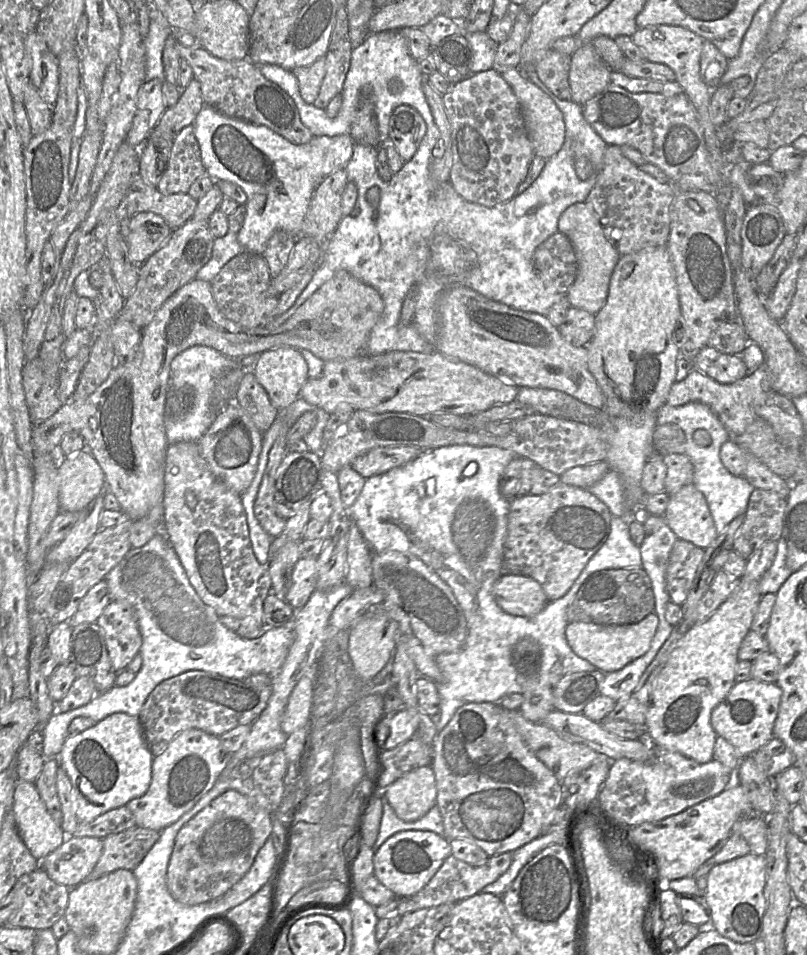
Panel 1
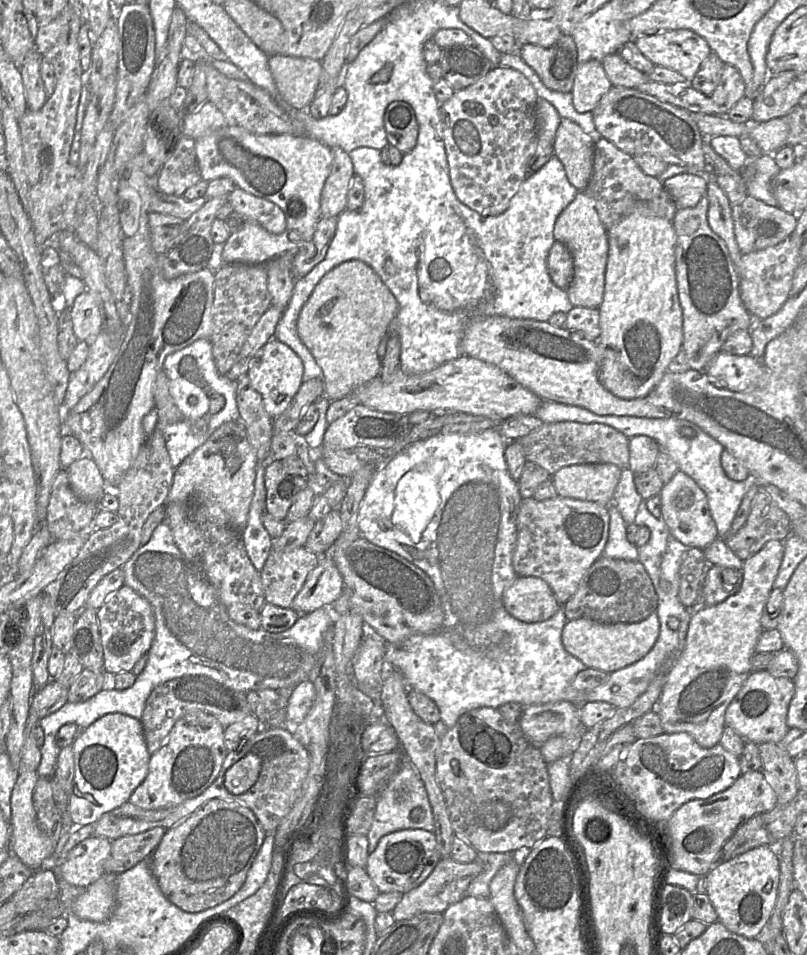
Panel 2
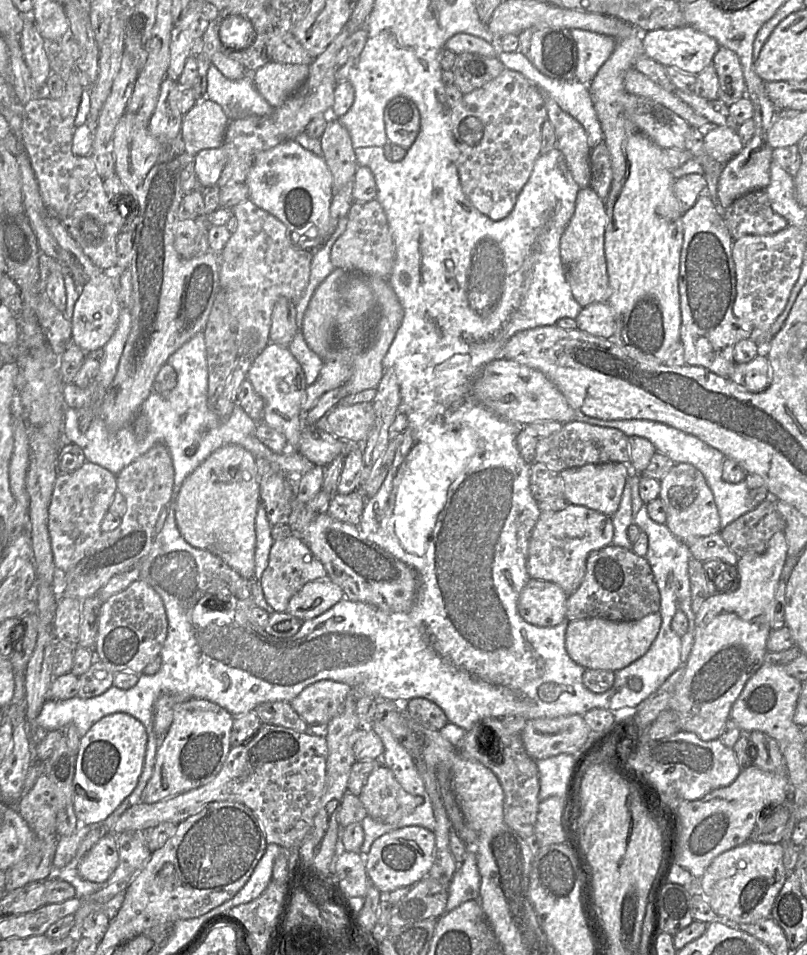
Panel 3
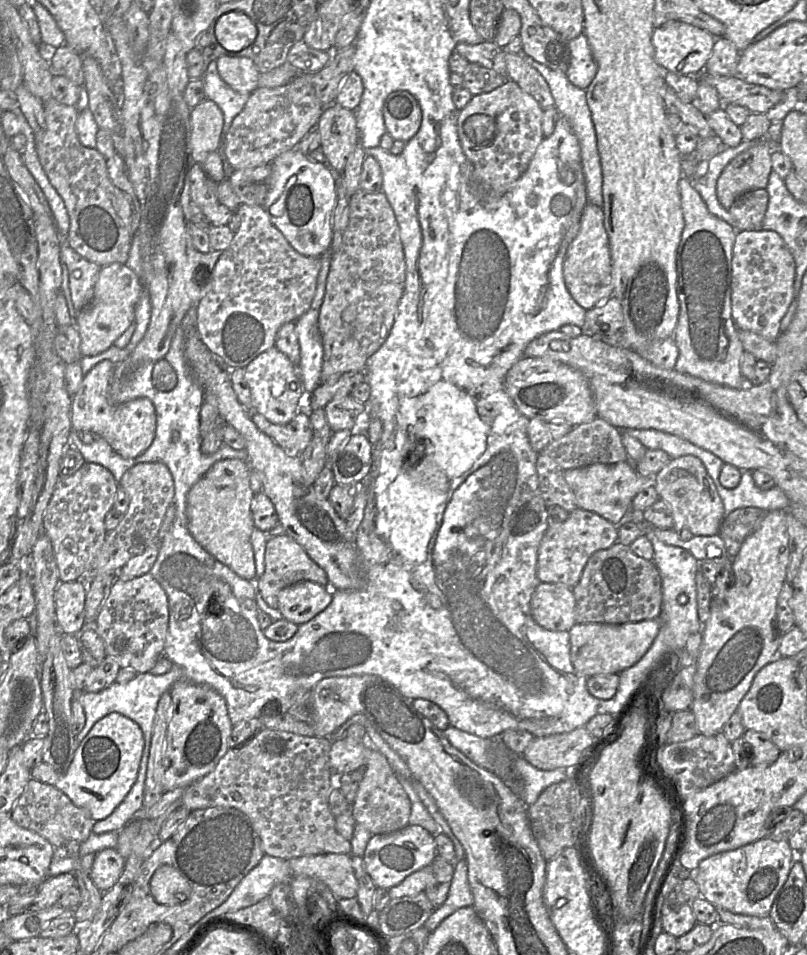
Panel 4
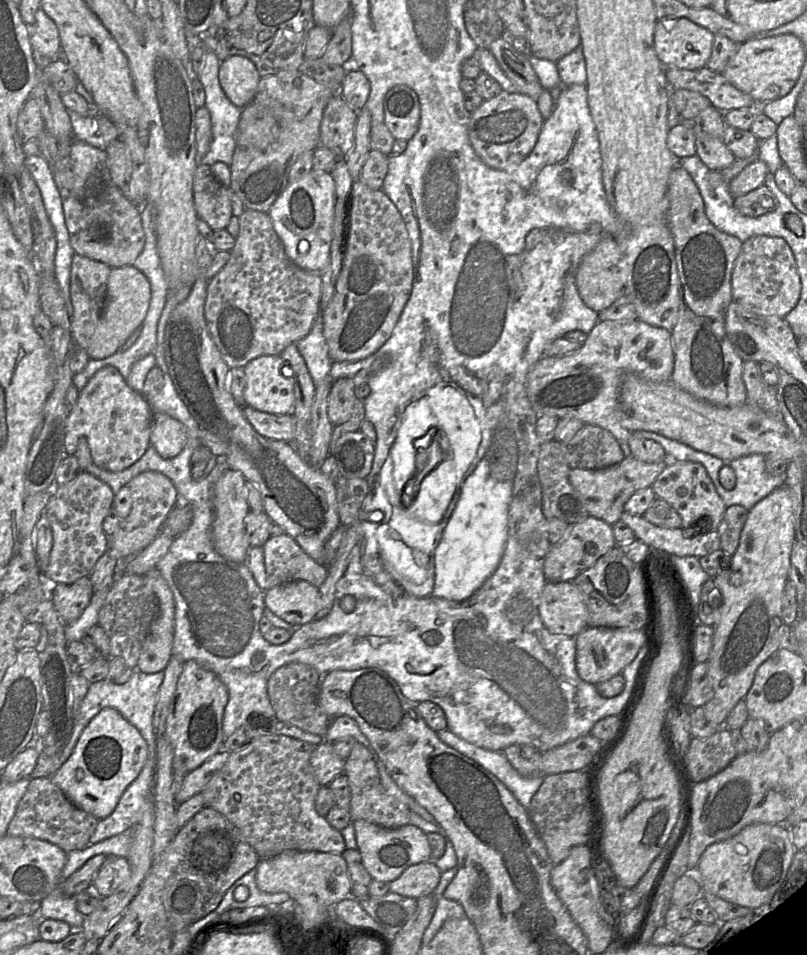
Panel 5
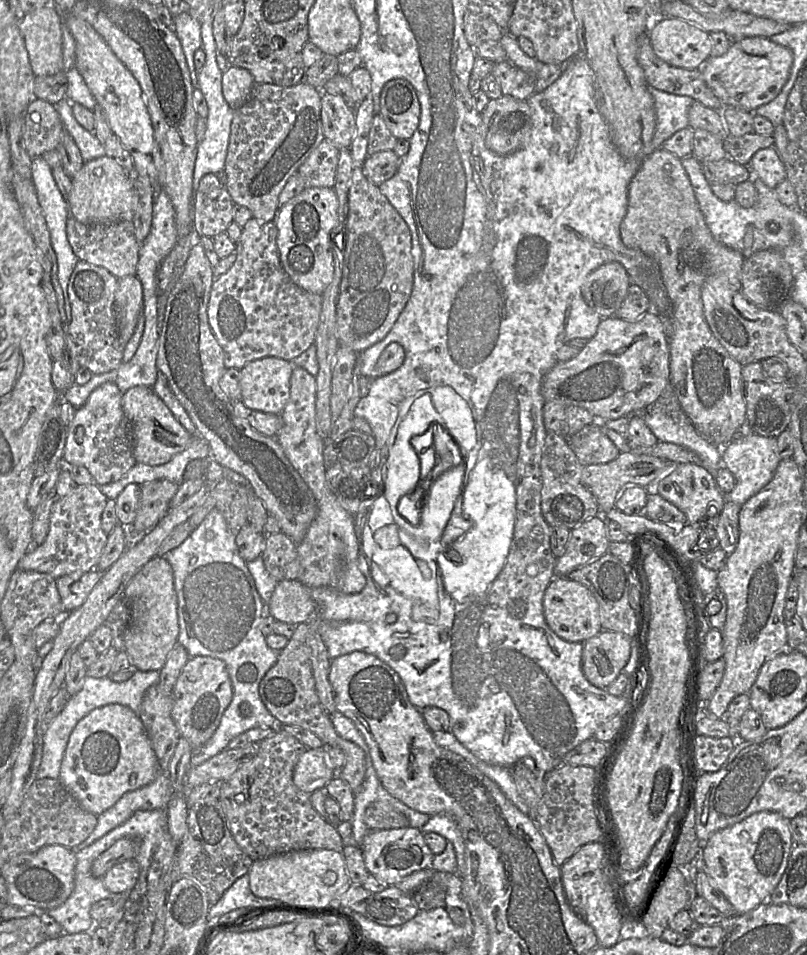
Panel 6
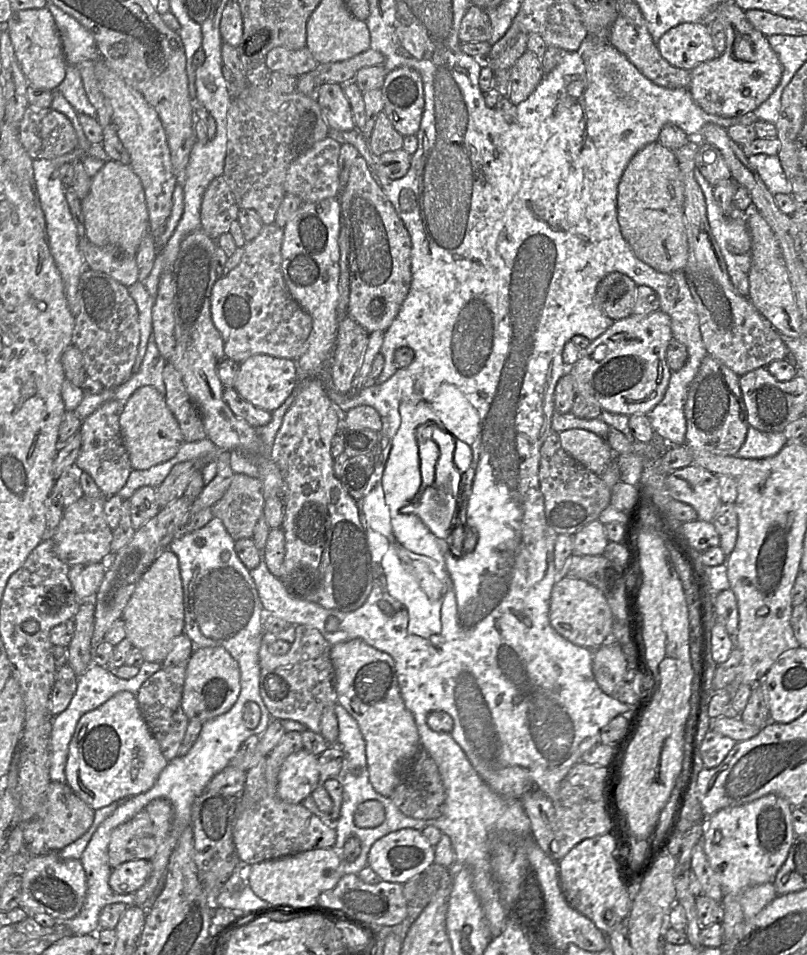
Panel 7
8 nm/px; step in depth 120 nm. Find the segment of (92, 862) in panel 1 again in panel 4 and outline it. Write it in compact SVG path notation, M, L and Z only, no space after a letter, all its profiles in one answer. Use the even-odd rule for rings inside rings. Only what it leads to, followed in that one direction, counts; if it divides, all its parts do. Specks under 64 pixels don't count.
M106 848L96 853L90 877L99 890L106 892L119 880L124 866L125 858L115 848Z

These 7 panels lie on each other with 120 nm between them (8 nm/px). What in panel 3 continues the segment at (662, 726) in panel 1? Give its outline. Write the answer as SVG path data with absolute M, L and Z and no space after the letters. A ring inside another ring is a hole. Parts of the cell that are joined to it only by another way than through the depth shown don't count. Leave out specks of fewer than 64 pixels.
M784 532L775 533L762 554L747 554L738 559L738 584L735 590L709 596L695 614L694 643L684 673L676 686L669 709L676 712L681 731L692 732L703 741L718 739L730 718L730 711L748 680L764 665L767 640L772 631L773 600L780 575L787 561L787 542Z

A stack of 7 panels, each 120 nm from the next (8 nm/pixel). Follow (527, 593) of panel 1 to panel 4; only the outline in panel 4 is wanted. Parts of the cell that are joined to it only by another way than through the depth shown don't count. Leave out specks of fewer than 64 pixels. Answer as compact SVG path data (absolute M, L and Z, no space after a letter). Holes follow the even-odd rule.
M540 582L535 588L530 610L534 621L550 631L568 631L576 624L576 600L572 588Z

